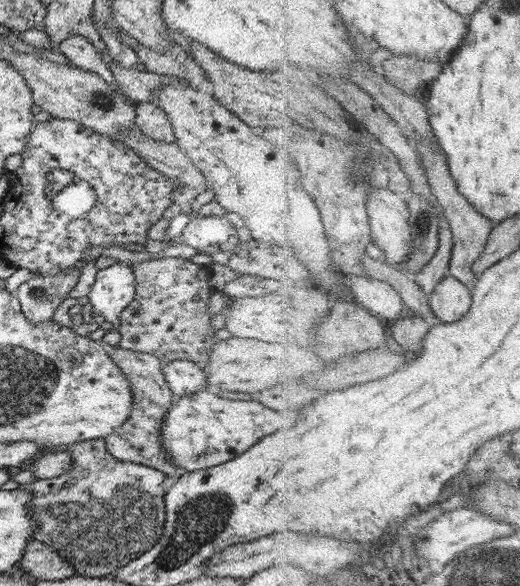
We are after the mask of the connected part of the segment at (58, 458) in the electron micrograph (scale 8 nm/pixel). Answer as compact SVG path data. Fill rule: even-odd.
M60 449L38 455L38 458L34 458L32 462L20 466L20 470L29 471L36 480L46 480L66 474L70 466L72 466L72 457Z

